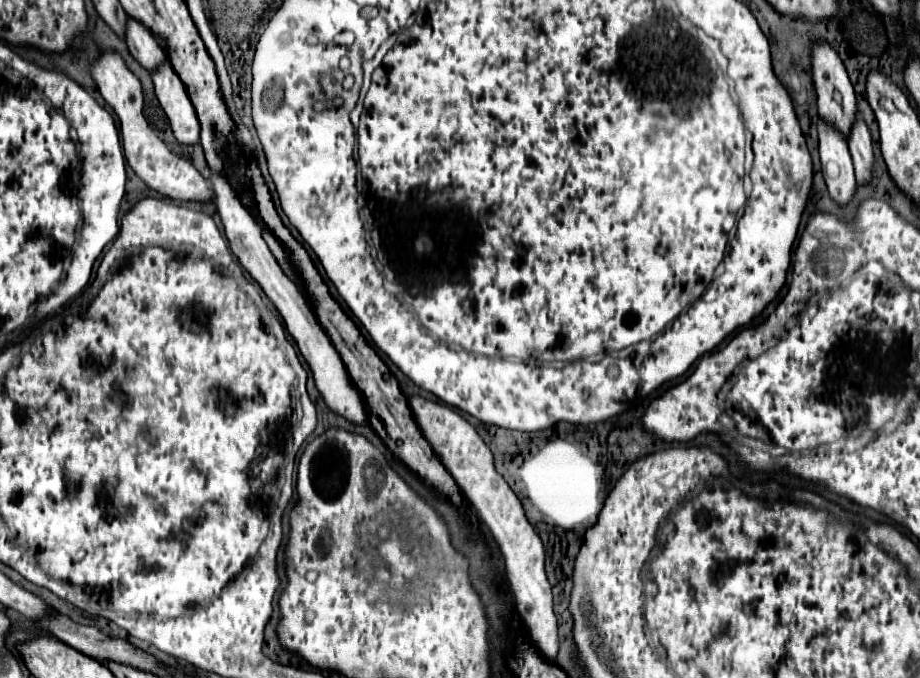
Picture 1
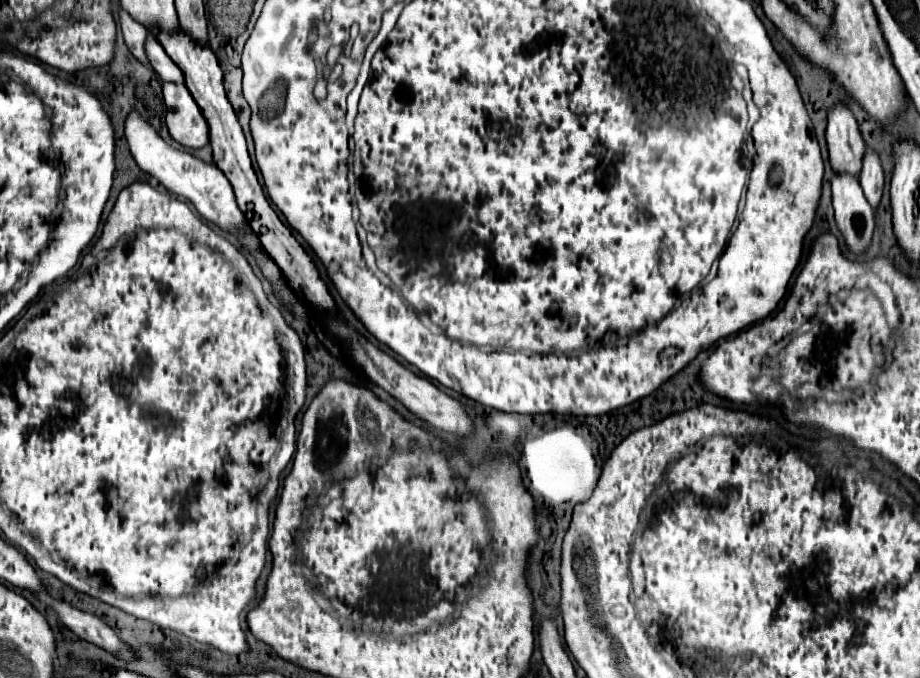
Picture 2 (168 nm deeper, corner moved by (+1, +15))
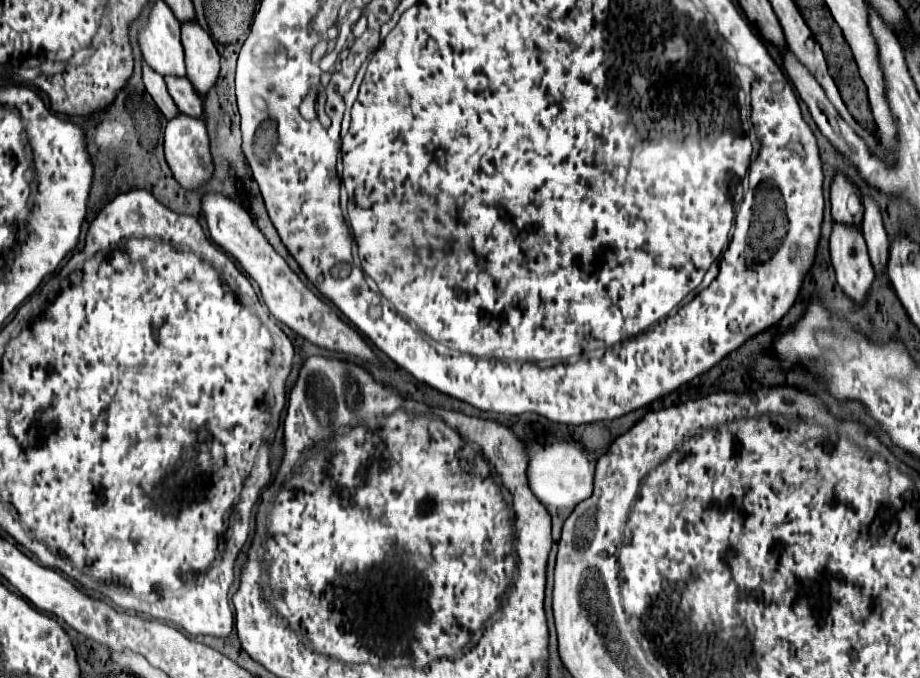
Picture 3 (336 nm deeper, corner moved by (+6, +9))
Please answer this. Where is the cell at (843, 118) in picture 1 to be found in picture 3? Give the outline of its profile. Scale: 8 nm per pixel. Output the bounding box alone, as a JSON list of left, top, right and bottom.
[831,174,863,226]

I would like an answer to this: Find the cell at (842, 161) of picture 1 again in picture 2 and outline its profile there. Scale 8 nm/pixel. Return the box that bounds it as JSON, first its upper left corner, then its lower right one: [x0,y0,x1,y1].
[832,174,874,252]

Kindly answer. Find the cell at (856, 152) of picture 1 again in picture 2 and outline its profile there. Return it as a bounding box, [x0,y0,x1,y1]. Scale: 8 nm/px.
[858,146,884,208]

